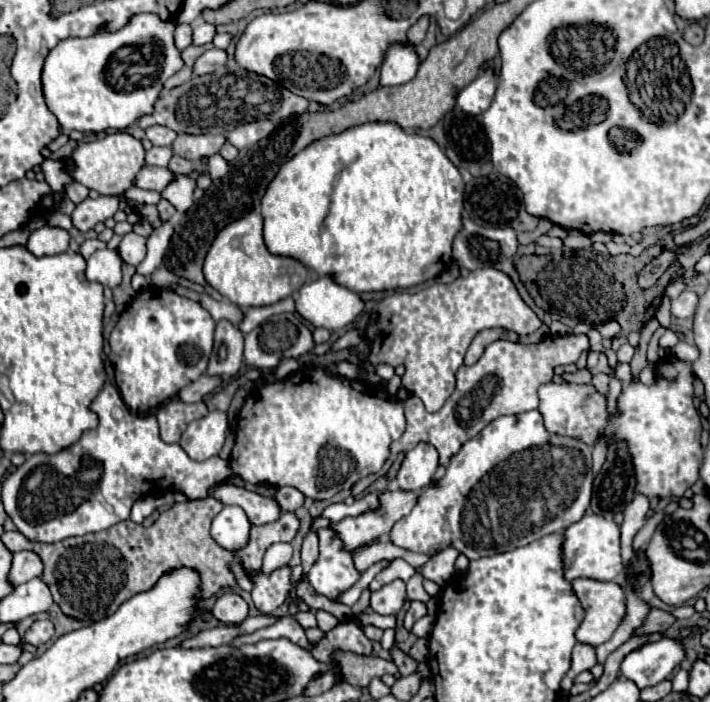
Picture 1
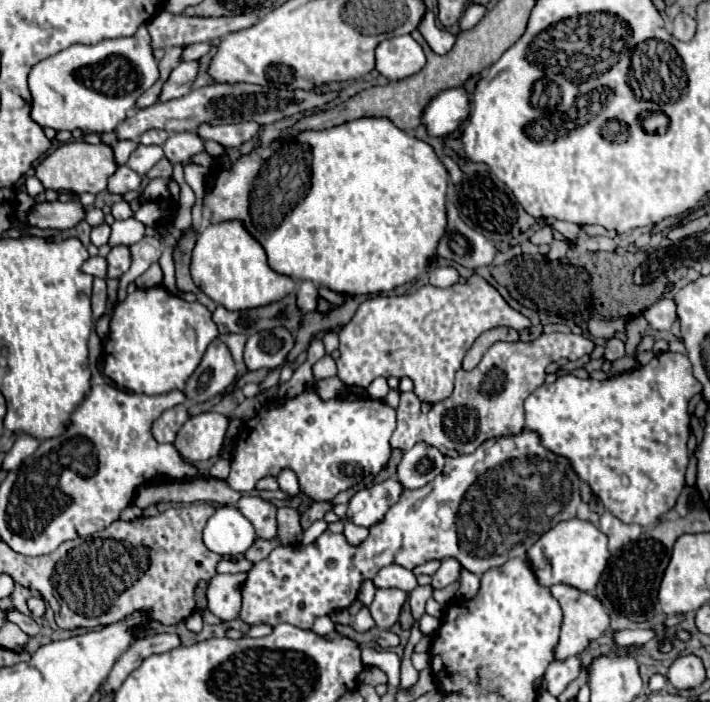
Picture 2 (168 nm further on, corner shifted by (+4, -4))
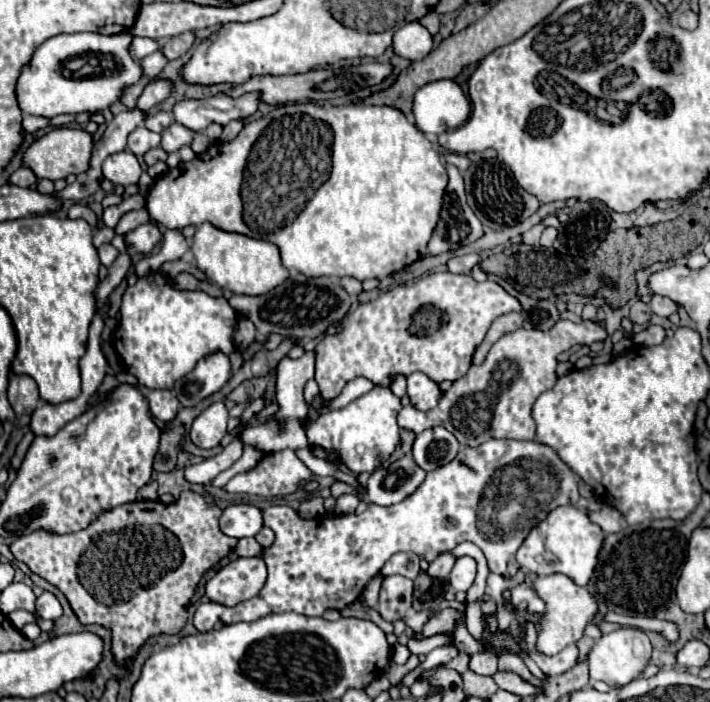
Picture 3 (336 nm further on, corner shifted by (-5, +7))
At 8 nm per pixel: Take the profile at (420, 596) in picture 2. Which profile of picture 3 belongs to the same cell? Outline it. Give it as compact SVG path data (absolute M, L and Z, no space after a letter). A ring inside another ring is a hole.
M442 552L442 556L436 556L436 558L430 562L428 574L430 574L432 578L446 580L454 564L456 564L456 558L454 558L450 552Z

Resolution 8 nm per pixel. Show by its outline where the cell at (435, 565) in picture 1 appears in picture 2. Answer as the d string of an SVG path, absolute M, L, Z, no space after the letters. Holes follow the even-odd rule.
M451 557L443 559L437 573L431 577L431 587L433 589L443 589L449 583L455 583L457 577L459 577L459 569L461 569L461 565L459 565L457 559L451 559Z

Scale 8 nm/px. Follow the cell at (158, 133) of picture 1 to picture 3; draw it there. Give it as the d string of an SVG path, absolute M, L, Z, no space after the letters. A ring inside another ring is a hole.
M160 110L160 112L156 112L156 114L150 114L150 116L146 118L144 126L146 126L148 130L152 130L152 132L162 132L164 128L170 126L170 122L172 122L170 114L164 112L164 110Z

